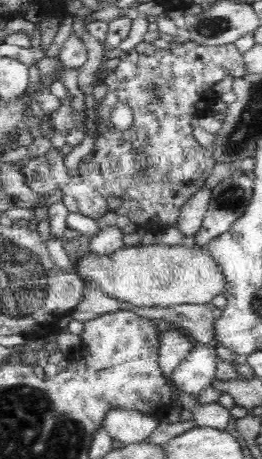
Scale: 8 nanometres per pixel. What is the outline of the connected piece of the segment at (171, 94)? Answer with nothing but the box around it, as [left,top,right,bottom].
[19,40,243,233]

